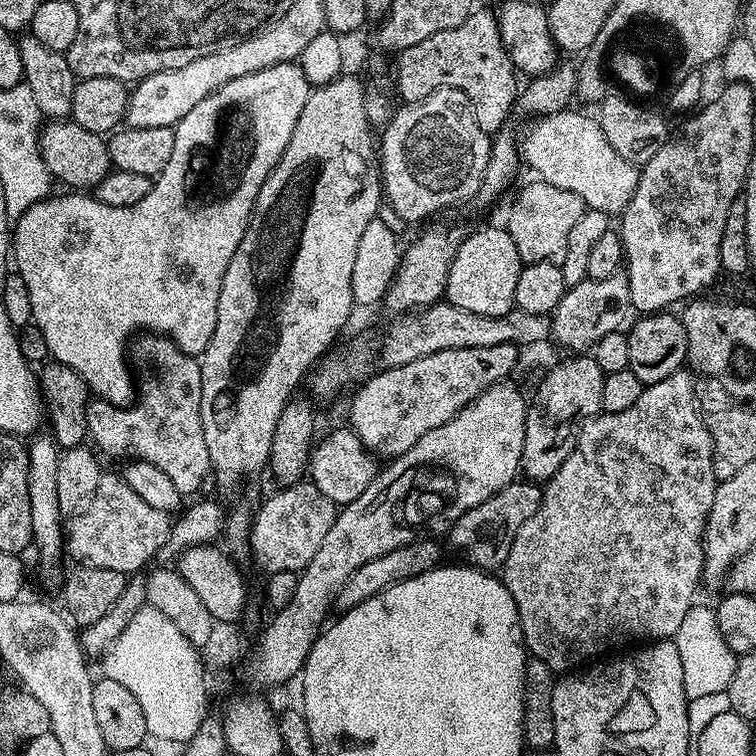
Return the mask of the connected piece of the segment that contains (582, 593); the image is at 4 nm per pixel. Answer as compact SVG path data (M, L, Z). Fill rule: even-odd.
M679 370L661 381L647 385L642 398L638 398L630 406L630 410L600 412L584 421L577 431L574 450L545 483L538 512L534 514L534 518L530 518L530 522L526 522L526 526L522 526L522 530L518 530L514 546L510 546L510 554L502 569L502 579L506 590L510 590L510 598L514 598L514 606L518 606L525 649L551 668L553 673L564 674L575 669L580 666L575 664L606 651L612 640L655 642L675 637L678 626L682 626L682 618L686 618L686 610L697 603L696 587L702 584L704 574L704 531L710 506L714 506L718 481L714 474L712 435L705 417L696 413L696 384L692 381L693 373L686 371L688 370Z

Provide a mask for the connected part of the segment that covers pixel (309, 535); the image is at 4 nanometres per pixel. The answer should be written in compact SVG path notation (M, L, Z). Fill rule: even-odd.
M311 482L290 484L276 491L280 492L274 493L260 509L255 509L252 518L252 530L248 533L250 556L251 559L256 559L257 566L264 571L264 574L273 572L295 572L299 574L310 562L310 558L314 558L318 546L322 546L330 526L334 526L334 518L338 508L337 505L330 502L330 498L326 498L326 494L322 494L322 490L318 490L318 486L314 486Z

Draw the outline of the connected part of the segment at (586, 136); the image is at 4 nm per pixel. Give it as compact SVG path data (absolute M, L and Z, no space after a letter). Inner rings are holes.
M565 110L539 117L536 125L522 136L522 160L536 171L539 179L558 186L558 190L570 190L578 194L588 208L609 214L623 213L634 198L634 190L640 181L640 168L617 153L600 129L595 115Z

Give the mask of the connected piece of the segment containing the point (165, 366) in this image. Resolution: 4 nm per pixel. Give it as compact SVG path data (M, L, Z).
M140 334L131 341L130 360L138 373L138 399L126 408L93 399L86 410L91 443L108 456L128 456L124 458L158 466L182 494L198 491L212 472L200 417L202 370L199 359L191 352L183 352L166 336Z

